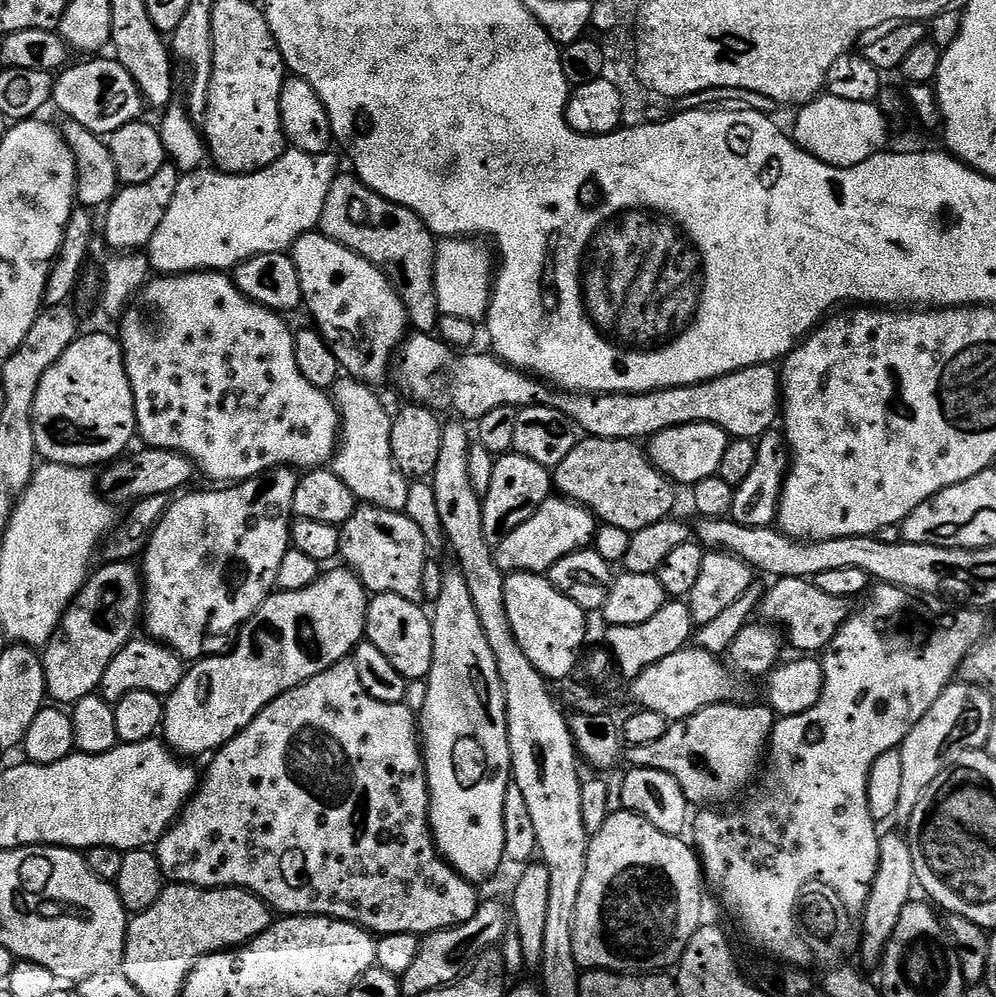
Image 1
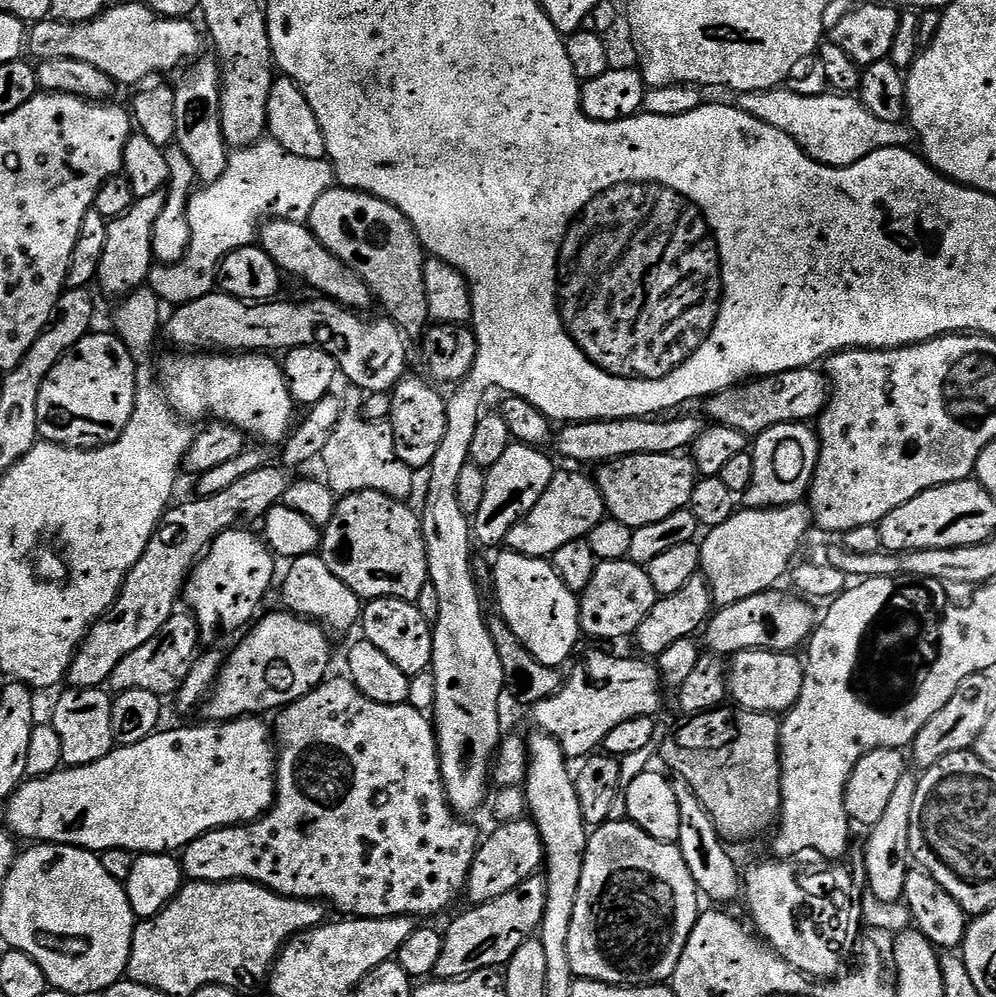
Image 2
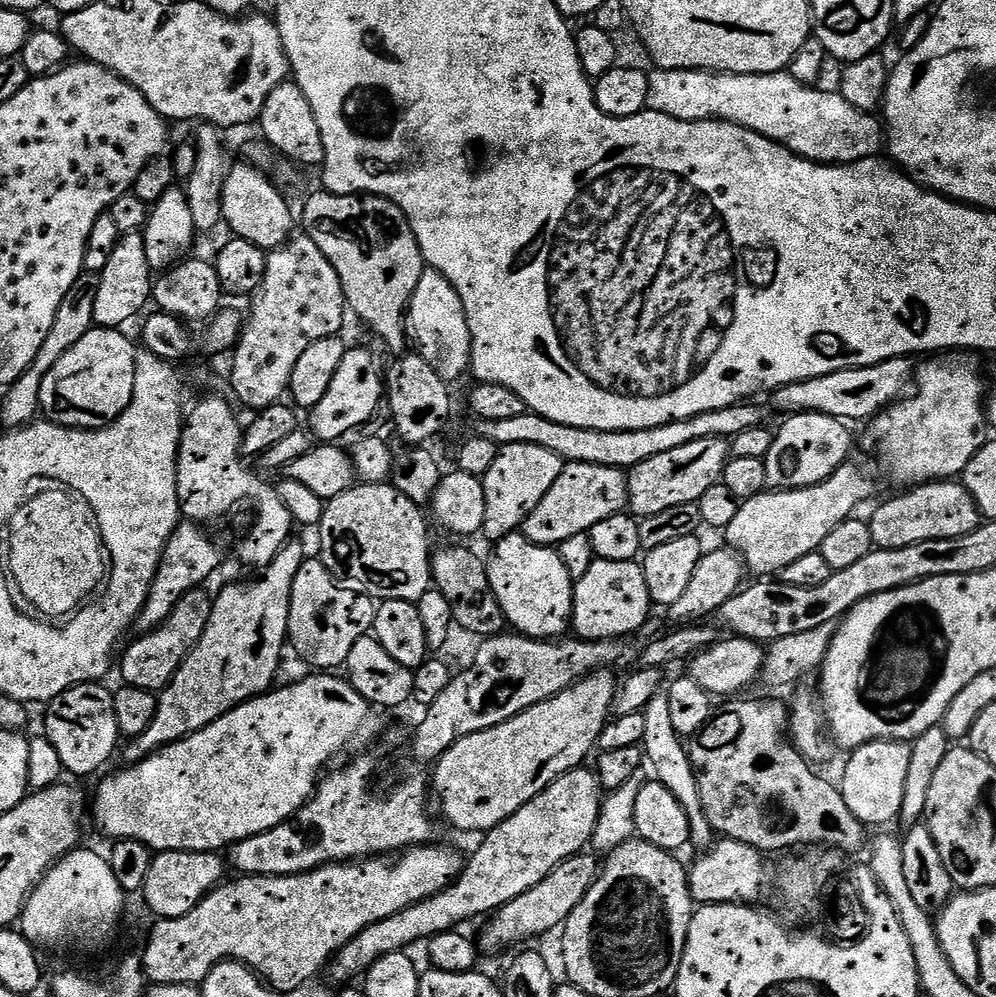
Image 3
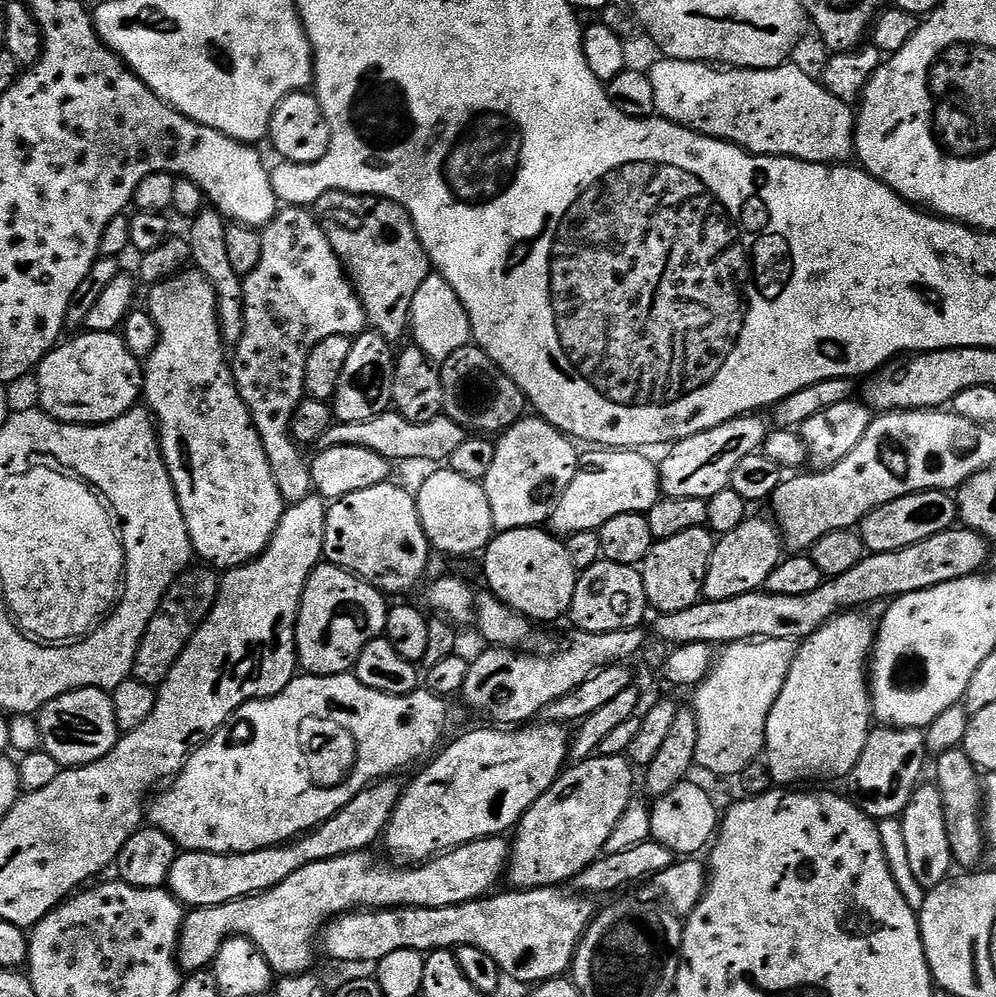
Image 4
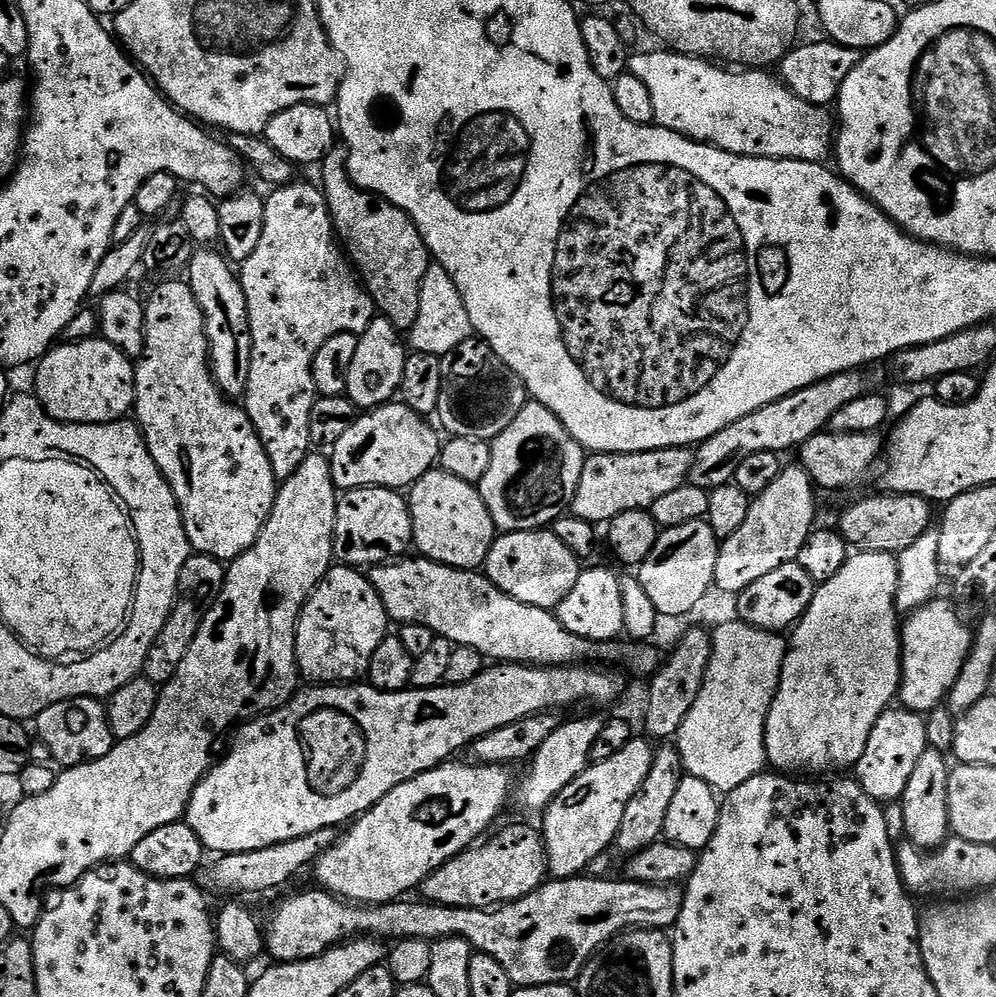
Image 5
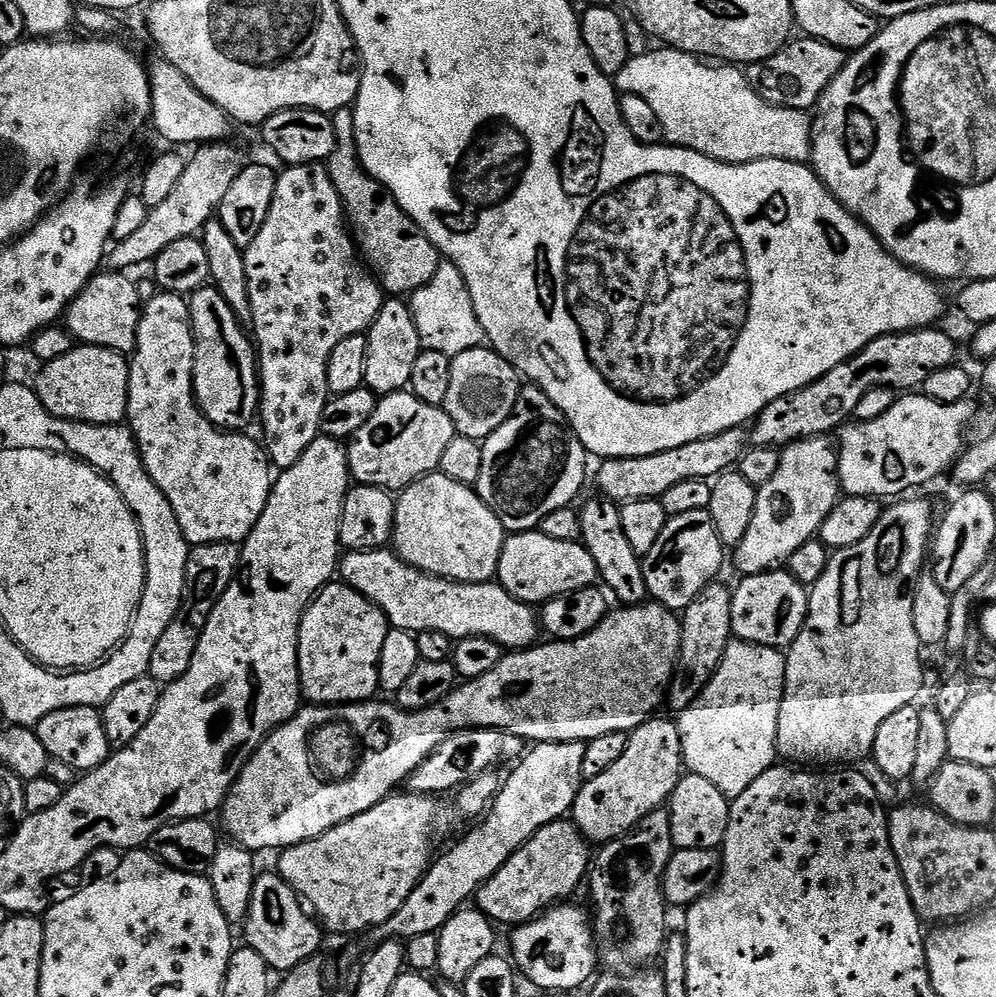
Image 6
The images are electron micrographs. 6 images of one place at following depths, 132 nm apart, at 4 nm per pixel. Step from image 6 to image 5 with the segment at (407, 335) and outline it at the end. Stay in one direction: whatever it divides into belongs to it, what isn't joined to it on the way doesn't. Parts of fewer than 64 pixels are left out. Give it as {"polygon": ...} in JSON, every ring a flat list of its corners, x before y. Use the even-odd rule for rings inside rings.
{"polygon":[[381,315,373,318,370,326,359,333,359,337,358,351,355,352,354,362,350,362,350,370,346,374,346,395,357,409,371,410,389,403,399,393,402,370,406,370,410,352,400,329]]}

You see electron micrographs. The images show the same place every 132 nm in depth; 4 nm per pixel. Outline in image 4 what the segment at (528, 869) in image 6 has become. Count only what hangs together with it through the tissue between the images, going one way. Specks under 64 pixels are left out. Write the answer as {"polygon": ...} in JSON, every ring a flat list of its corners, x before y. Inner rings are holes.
{"polygon":[[503,835,487,836,469,844,463,844,450,852,441,852,421,863,419,866,400,866,391,868,380,860,375,860,371,851,351,852,338,858,326,858,326,862,314,862,310,866,302,866,286,878,286,882,278,882,265,892,259,892,246,898,238,898,234,902,226,902,222,906,191,909,184,917,184,925,180,928,180,941,176,943,176,963,185,973,203,972,215,961,218,950,233,936,244,936,253,940,258,950,266,958,277,977,303,976,312,964,312,944,317,943,322,929,328,921,342,915,343,912,354,912,360,909,375,910,377,908,437,908,438,906,458,906,471,900,479,900,491,893,492,888,506,872,510,844]]}

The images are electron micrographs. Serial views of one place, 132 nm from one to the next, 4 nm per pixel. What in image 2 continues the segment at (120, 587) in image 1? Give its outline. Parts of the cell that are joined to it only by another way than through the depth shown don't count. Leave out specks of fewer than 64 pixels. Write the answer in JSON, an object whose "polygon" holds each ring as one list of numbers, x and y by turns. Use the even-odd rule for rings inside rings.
{"polygon":[[283,466,259,468,238,478,238,482,222,490,222,494,195,498,185,504,177,503,169,507,142,558,124,580,120,597,112,605,112,611,97,620,88,631,87,638,81,642,68,668,67,683,74,688,107,685,111,681,114,666,118,666,126,654,153,640,158,630,162,630,173,612,177,611,188,576,195,568,196,561,208,551,209,544,228,528,251,525,251,520,263,521,269,510,283,501,292,481,289,469]]}

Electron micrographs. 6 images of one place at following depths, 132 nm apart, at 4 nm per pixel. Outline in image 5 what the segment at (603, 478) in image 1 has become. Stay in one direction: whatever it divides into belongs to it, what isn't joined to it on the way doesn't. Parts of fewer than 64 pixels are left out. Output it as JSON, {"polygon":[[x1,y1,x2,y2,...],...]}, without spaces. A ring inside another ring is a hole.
{"polygon":[[860,370,839,372,837,376,830,376,827,380,820,380,802,390,791,392,789,396,778,398,754,410,754,414,746,414,746,418,738,418,738,422,718,430,718,434,706,438,695,449,690,483,711,490,733,483,740,460,750,458,750,454,787,454,791,448,792,451,799,449,807,440,825,431,831,425,834,414,842,410,842,406,850,406,850,402,865,395,864,374]]}

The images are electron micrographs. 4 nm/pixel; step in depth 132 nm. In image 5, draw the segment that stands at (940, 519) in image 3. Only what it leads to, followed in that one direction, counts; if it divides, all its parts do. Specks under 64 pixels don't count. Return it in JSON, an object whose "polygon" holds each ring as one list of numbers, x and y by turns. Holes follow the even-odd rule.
{"polygon":[[899,494,883,495,868,496,841,514,838,531,853,549,862,552,899,554,908,546,913,545,915,539,933,523,933,505,923,500,922,497]]}

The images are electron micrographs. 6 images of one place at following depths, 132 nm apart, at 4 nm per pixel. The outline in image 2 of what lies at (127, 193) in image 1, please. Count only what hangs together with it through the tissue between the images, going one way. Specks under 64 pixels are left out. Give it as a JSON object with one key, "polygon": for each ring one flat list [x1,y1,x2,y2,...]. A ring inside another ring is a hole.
{"polygon":[[155,192,141,200,133,199,120,215,108,220,106,230,106,250,102,250,102,262,98,285,108,296,123,298,129,292,145,287,148,273,154,267,152,239,158,218,164,212,166,196,164,192]]}

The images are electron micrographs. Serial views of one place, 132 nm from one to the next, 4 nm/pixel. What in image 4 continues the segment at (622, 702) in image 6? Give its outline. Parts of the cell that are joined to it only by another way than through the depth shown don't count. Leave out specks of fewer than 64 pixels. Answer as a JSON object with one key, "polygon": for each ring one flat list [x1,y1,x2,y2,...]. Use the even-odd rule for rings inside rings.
{"polygon":[[297,674,286,686,286,690,282,690,278,695,243,704,215,734,209,736,200,747,193,750,188,756,188,761,184,763,184,769,163,789,165,792,161,791,147,805,147,823,153,828,162,830,162,834,166,834,176,843,177,849,185,852,209,852,210,854,257,852,263,848,275,848,285,842,291,842,301,834,307,834,312,829,318,828,334,814,338,814,338,810,342,810,342,806,346,806,346,802,350,802,354,794,358,794,369,784,395,777,400,774,396,772,402,771,403,768,416,763,419,765,425,758,431,757,441,747,440,739,443,738,444,727,448,724,448,704,449,701,445,697,435,696,427,690,417,690,405,696,382,694,378,690,370,690,370,686,362,686,362,682,358,682,354,674,343,676]]}

